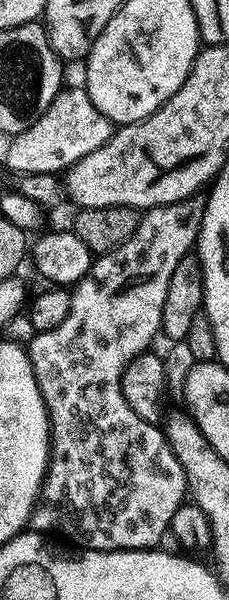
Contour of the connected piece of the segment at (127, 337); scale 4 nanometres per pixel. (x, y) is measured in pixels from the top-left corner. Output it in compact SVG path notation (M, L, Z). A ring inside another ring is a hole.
M196 192L188 198L180 199L178 202L171 202L166 206L152 206L141 215L139 228L123 244L117 248L99 254L94 257L93 265L85 273L84 278L72 287L71 308L67 312L67 318L58 327L50 331L34 333L33 339L27 345L29 363L33 369L33 375L37 386L41 390L41 398L45 401L45 413L49 416L49 464L45 468L45 478L41 483L41 489L37 496L37 502L33 505L33 511L29 515L28 525L37 532L50 532L54 530L73 542L78 542L78 547L87 550L147 550L158 545L161 537L170 533L175 512L186 501L187 487L185 484L185 473L175 456L175 452L165 439L165 431L160 425L143 420L123 400L121 391L121 373L123 368L135 356L146 353L153 342L153 337L158 337L161 328L161 317L163 316L163 300L167 296L167 284L171 281L171 272L175 272L175 264L183 260L183 256L194 249L197 234L201 231L201 221L205 211L206 195Z

